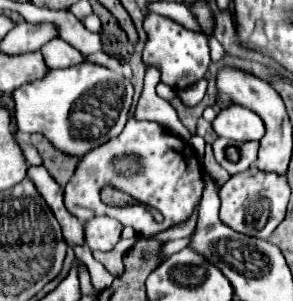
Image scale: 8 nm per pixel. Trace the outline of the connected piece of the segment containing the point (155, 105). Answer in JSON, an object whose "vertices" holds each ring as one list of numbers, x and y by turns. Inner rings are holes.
{"vertices":[[148,67,146,77,144,77,144,91,136,107,136,119,146,119,146,121,156,121,160,125,168,125,174,135,180,135,184,141,188,141,190,133,180,123,174,107,166,99,156,95,154,87,158,83,160,83,160,71,156,71,156,67]]}

